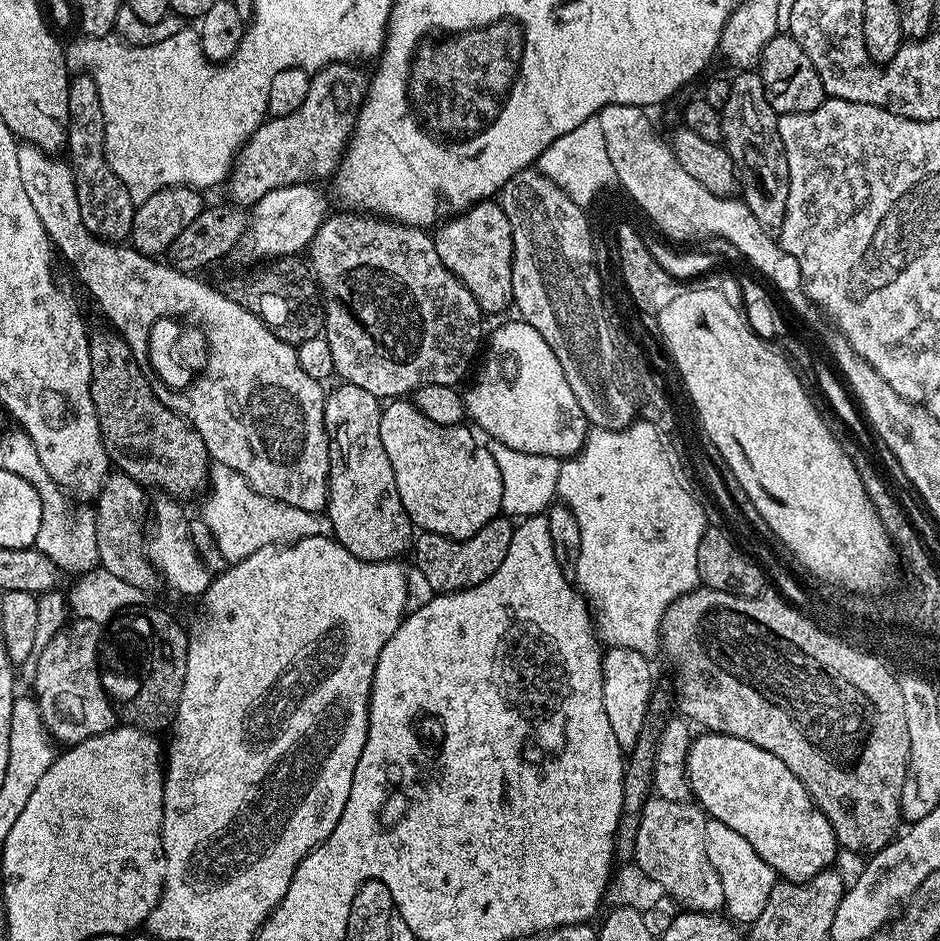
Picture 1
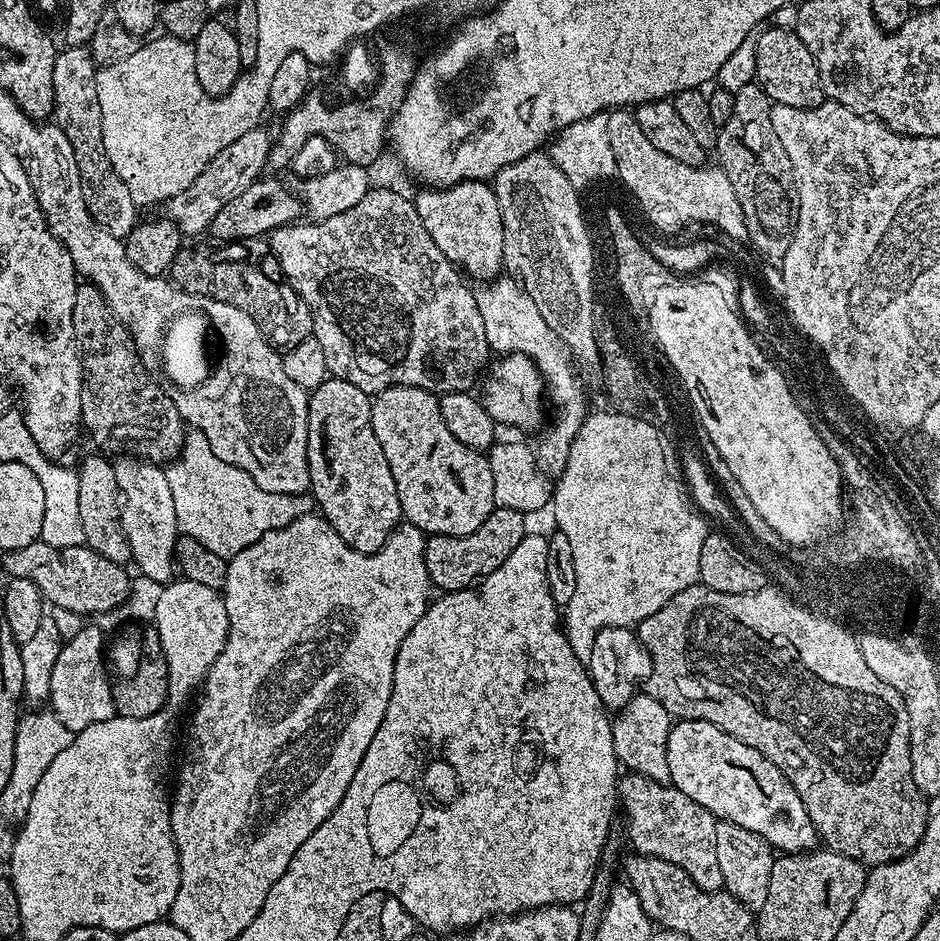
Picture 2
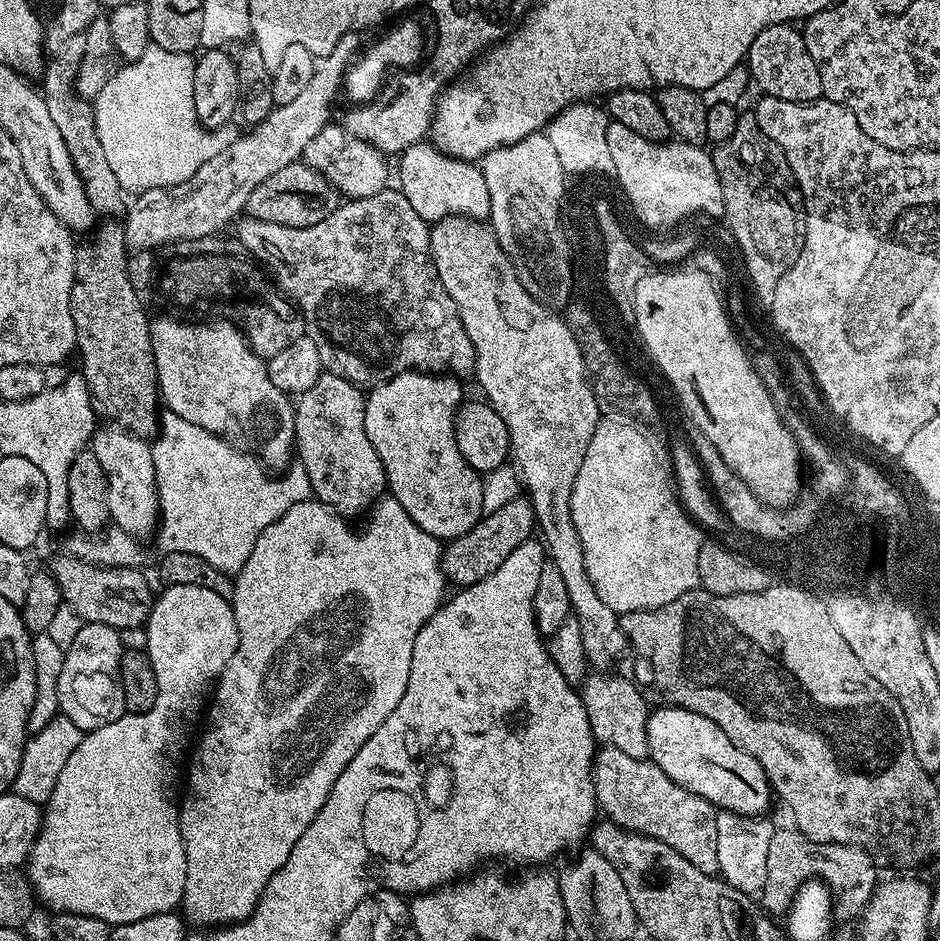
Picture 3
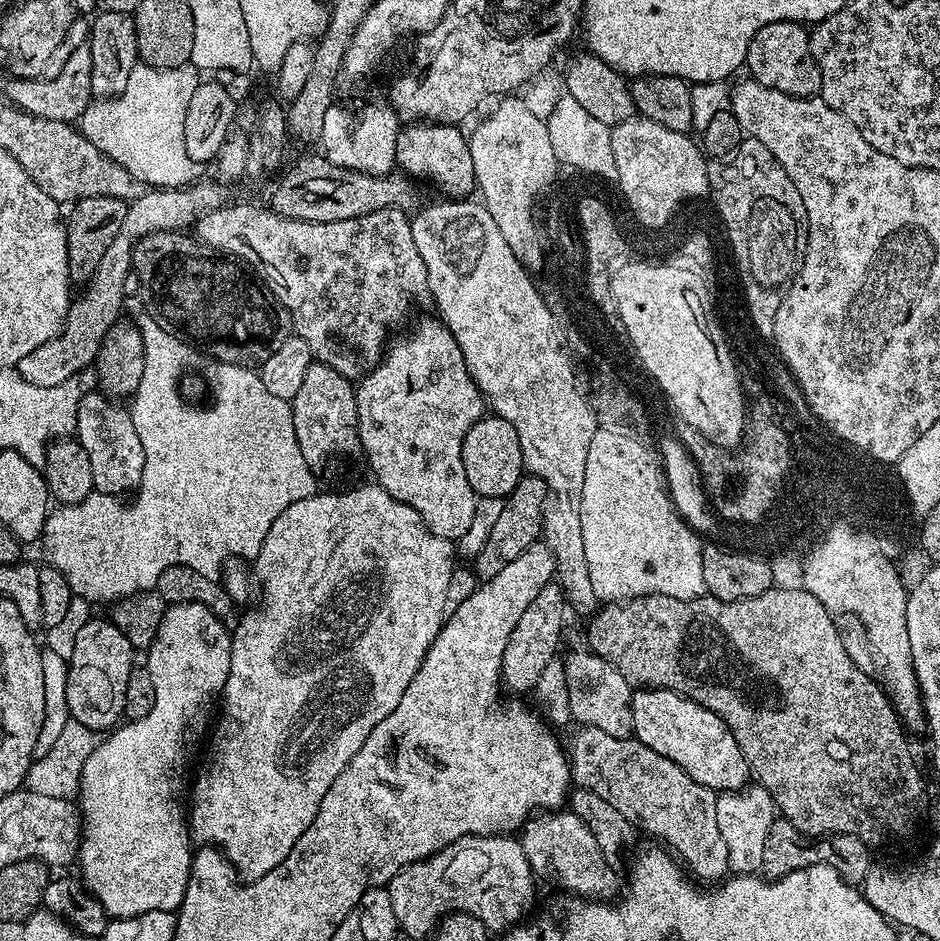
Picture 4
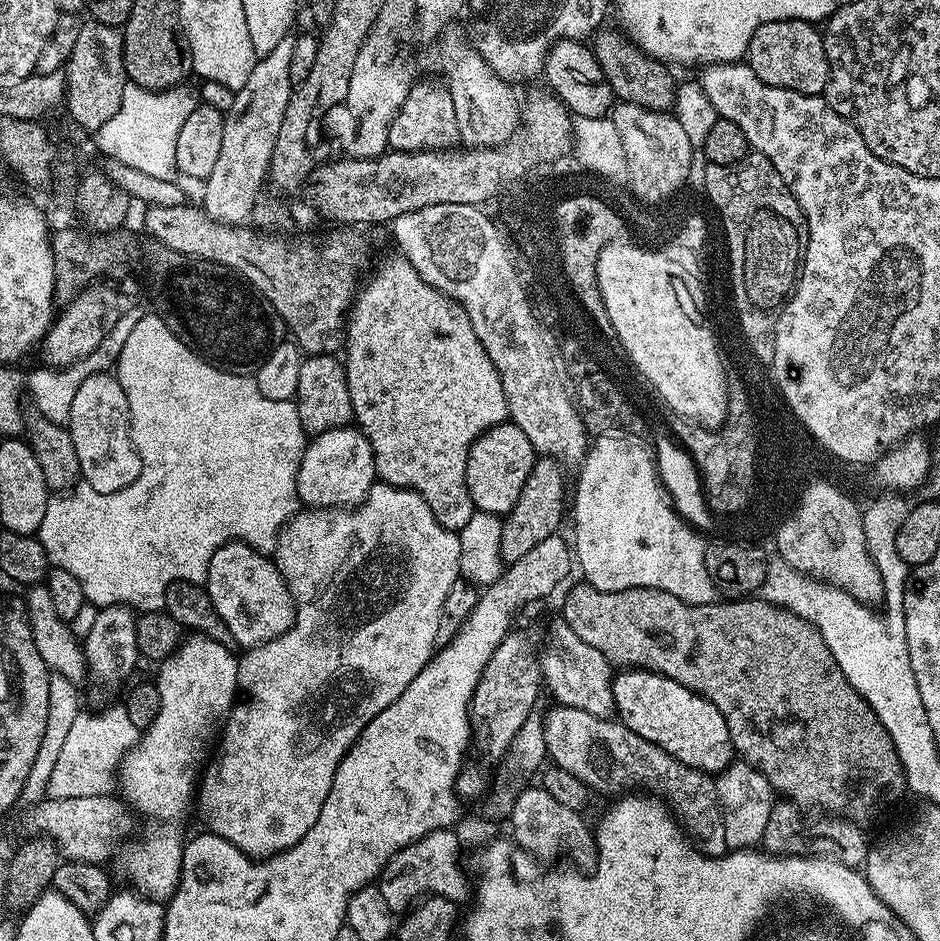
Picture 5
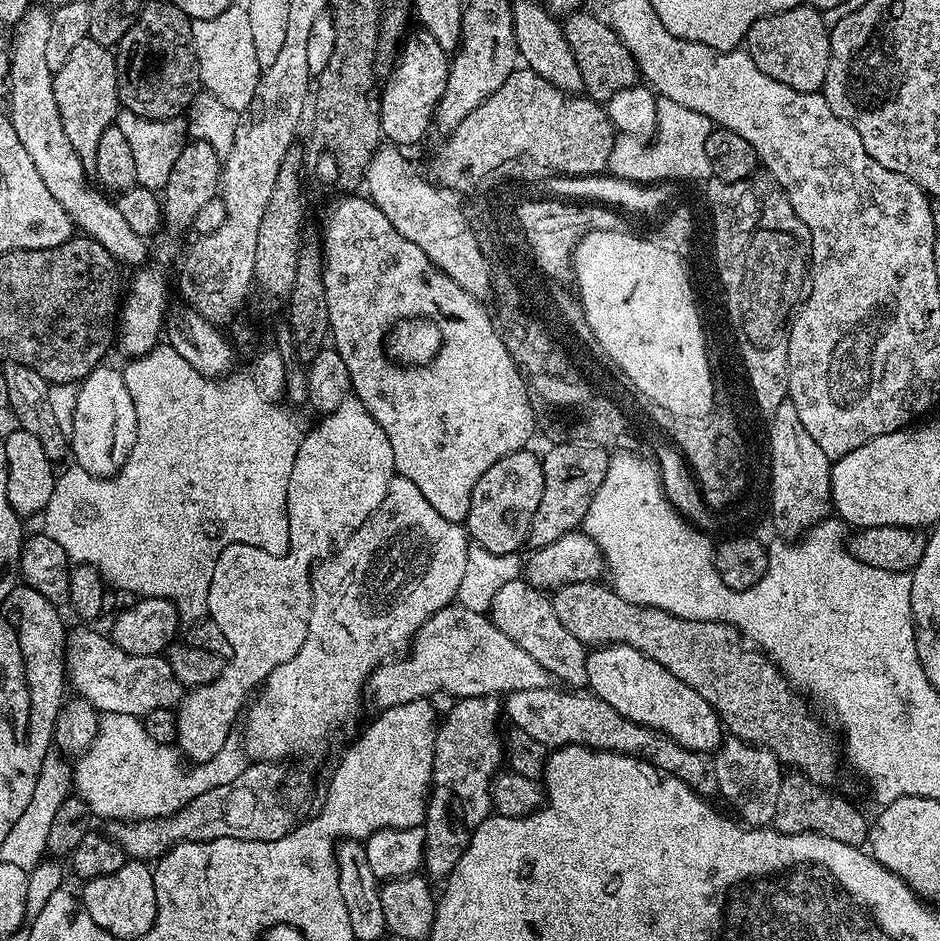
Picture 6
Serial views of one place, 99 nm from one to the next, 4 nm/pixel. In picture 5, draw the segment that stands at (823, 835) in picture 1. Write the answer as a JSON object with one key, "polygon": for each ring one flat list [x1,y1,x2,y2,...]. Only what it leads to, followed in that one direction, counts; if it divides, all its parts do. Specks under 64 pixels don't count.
{"polygon":[[620,670,611,677,615,715,634,734,662,746,666,754,686,762,686,766,709,774,719,774,733,763,734,749,726,718,706,698,693,696,686,686,657,672]]}

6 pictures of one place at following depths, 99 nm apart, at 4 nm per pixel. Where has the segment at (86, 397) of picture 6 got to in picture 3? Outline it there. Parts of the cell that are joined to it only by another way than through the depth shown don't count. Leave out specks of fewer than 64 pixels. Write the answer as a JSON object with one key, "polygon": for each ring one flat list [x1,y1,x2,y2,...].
{"polygon":[[108,426,108,429,93,432,90,451,98,458,102,474,108,483,104,500,108,504,111,523,122,529,127,536,145,538,157,531,160,518,160,499,156,494,156,475,152,445,145,437,125,432,123,428]]}

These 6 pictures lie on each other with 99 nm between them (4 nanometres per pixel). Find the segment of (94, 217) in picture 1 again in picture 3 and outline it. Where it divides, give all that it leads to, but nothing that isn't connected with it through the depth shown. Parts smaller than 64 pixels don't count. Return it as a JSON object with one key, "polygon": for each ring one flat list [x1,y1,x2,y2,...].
{"polygon":[[74,34,60,44,55,52,53,57,51,55,47,59,40,76,40,92,49,107,50,118,58,124,58,130,62,133,62,140,66,142,75,170,83,182,91,208,102,218,121,217,126,210,124,191,110,167,110,162,107,161,106,154,103,153,102,142,98,139,95,107,75,92,78,66,86,54,85,34]]}

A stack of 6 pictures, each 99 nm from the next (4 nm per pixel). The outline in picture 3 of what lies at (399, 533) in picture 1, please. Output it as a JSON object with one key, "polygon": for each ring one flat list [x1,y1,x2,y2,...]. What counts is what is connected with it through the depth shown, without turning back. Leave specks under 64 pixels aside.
{"polygon":[[325,370,310,390,299,393,294,404,294,452,310,478,312,495,345,518,367,513,386,492,382,458,366,438,365,399,357,385]]}

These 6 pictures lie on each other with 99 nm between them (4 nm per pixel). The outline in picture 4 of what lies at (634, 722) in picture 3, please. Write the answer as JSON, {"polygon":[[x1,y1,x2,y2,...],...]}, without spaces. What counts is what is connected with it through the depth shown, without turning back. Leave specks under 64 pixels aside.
{"polygon":[[591,650,583,651,564,660,564,677,572,720,577,725,614,734,614,738,631,737,633,685,626,678,622,678,616,667,606,662,603,656,597,656]]}

